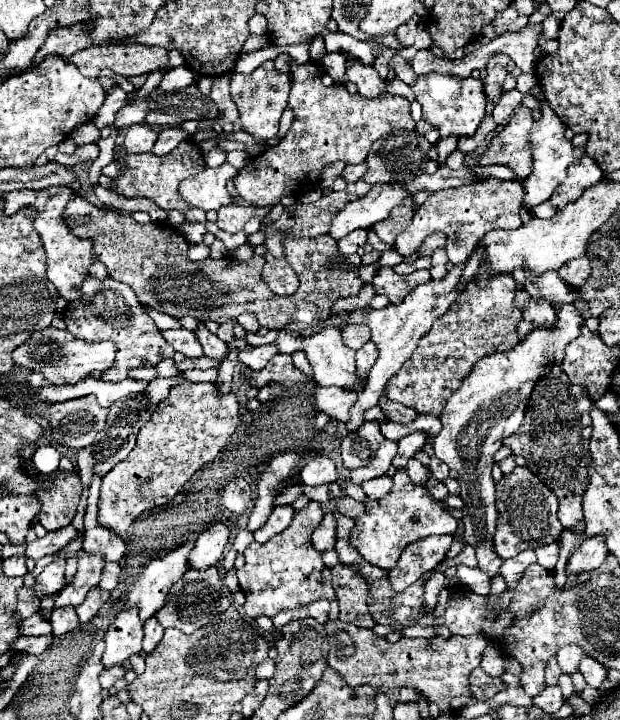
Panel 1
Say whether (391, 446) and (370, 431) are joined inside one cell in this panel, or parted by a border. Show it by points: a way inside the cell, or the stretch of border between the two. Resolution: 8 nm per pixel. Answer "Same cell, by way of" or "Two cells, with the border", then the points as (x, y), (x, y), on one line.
Two cells, with the border (346, 471), (367, 467), (372, 462), (373, 456), (376, 454), (376, 451), (378, 451), (380, 445), (385, 441), (385, 439)

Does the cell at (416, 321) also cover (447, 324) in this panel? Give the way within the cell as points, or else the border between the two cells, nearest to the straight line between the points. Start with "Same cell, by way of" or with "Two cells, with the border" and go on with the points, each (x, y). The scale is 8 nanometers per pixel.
Two cells, with the border (407, 360), (416, 350), (420, 339), (425, 334), (428, 334), (435, 320), (448, 311), (456, 297), (460, 295), (461, 289)

